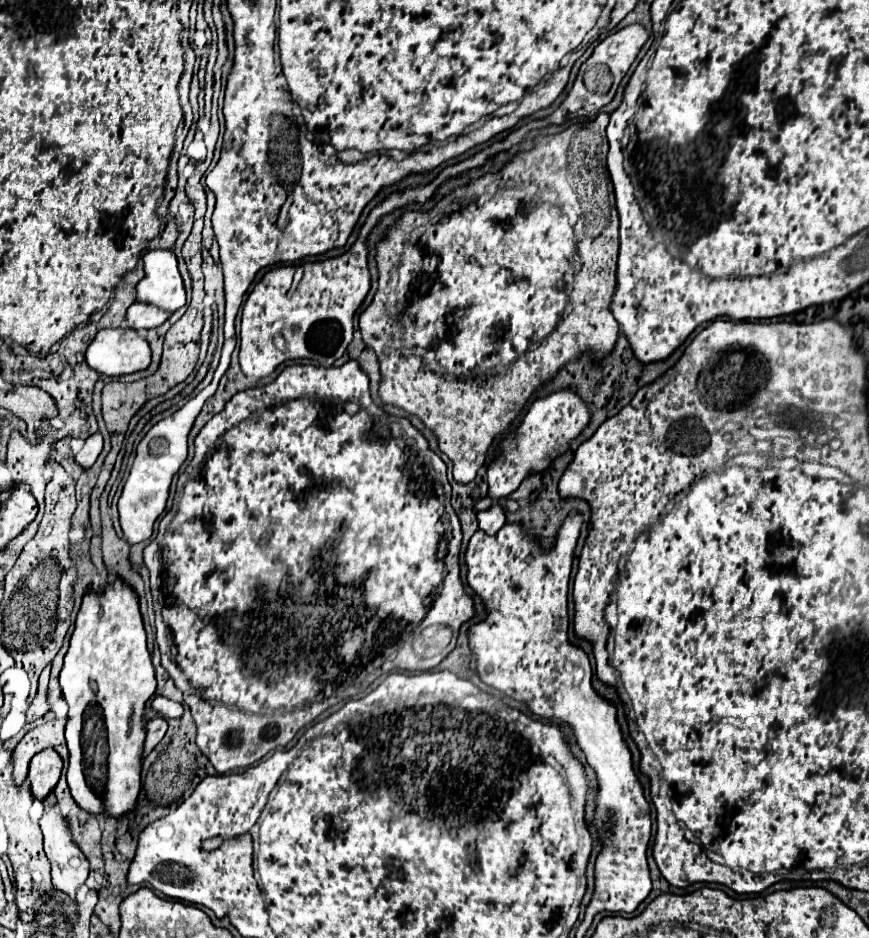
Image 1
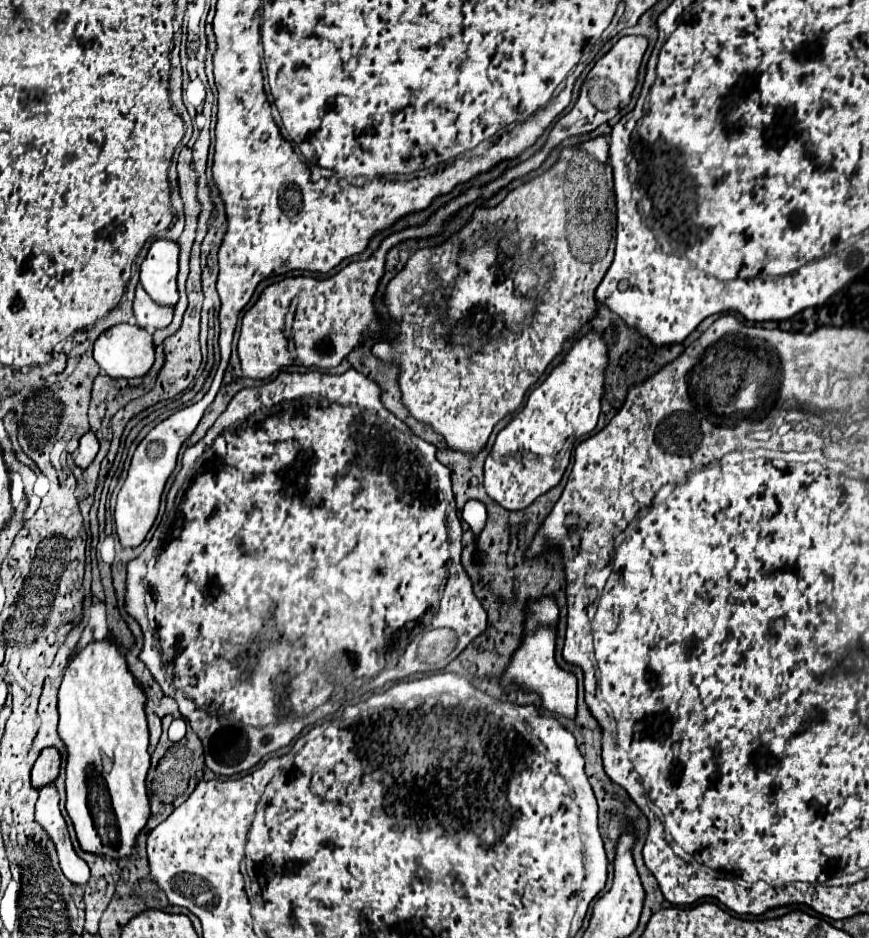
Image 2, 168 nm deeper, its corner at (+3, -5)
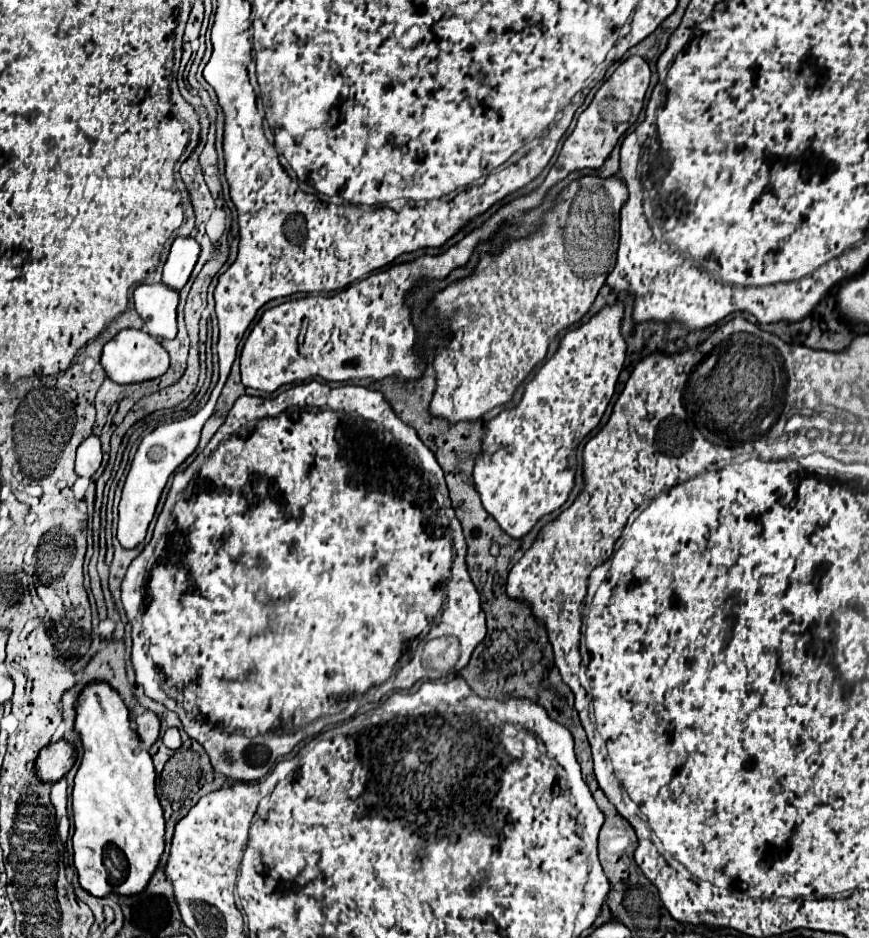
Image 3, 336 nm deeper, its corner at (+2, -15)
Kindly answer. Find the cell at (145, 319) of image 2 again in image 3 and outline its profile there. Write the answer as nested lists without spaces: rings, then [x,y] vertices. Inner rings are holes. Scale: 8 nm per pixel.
[[[164,283],[140,285],[134,291],[136,311],[144,319],[144,329],[154,337],[176,337],[178,291]]]

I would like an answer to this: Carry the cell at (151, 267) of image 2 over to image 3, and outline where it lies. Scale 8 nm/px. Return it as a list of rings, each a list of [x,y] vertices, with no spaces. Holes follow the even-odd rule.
[[[176,237],[168,261],[164,263],[162,283],[174,289],[182,289],[198,261],[198,255],[200,255],[200,243],[194,237]]]

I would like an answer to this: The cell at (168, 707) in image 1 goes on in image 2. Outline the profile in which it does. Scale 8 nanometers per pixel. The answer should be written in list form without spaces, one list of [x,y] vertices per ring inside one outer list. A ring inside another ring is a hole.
[[[175,719],[169,727],[169,741],[177,743],[181,737],[185,737],[185,719]]]

